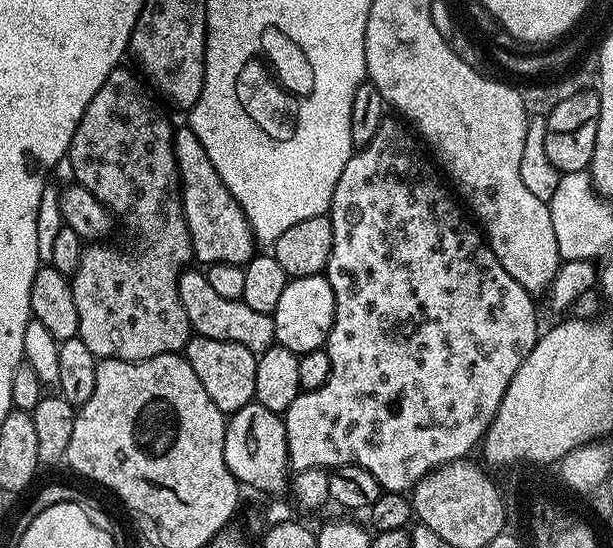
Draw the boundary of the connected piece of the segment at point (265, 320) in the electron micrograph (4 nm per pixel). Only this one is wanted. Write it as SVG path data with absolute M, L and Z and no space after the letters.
M184 269L179 276L179 295L185 308L185 316L189 316L191 329L198 337L213 340L229 340L233 344L241 344L249 348L249 352L261 355L273 345L275 340L275 320L272 315L257 312L249 308L240 299L226 299L213 290L202 269Z

